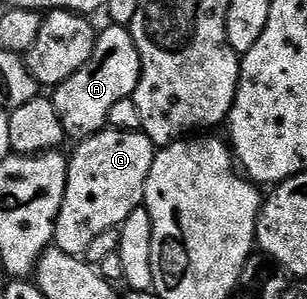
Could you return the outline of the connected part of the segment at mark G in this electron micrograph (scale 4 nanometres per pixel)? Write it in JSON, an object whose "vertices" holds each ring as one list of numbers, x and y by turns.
{"vertices":[[104,127,101,132,92,137,82,138,75,149,75,154,70,154,67,163,67,186,65,199,61,203,61,211,57,215,55,224,54,248,65,251,65,255,83,257,89,251,89,243,97,239,104,231,118,229,143,205,145,183,149,183,149,171,153,171,153,159,157,146,141,131,130,133,127,129,111,129]]}

